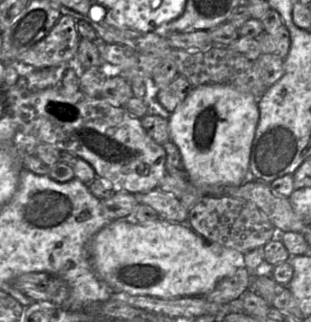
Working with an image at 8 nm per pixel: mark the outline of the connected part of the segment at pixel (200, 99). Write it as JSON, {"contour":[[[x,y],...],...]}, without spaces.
{"contour":[[[207,84],[193,88],[169,118],[169,135],[179,149],[189,182],[180,201],[190,210],[204,197],[221,197],[226,186],[240,186],[254,179],[249,170],[252,144],[259,122],[258,102],[250,93],[225,84]]]}

